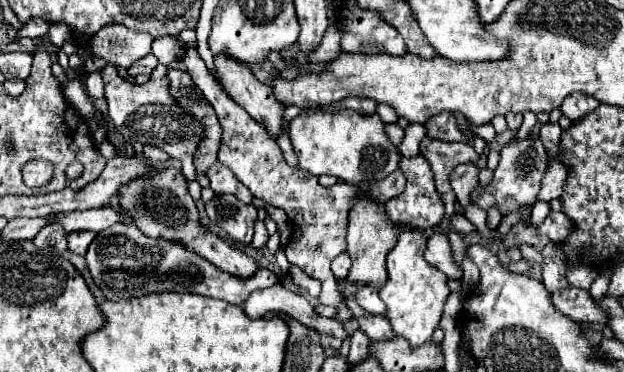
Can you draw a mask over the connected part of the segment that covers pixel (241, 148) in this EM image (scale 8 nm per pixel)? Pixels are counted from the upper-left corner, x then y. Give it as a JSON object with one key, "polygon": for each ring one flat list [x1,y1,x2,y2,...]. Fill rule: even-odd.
{"polygon":[[186,45,182,63,186,65,188,75,192,81,200,87,204,97,212,103,216,109,218,121,224,129,222,145,218,153,218,161,226,165,236,179,250,189,254,197,264,199,266,203,278,205,286,211,290,217,294,231,292,239,286,245,284,253,290,263,298,265,306,275,322,281,322,297,318,299,322,305,340,305,340,299,334,299,336,295,336,277,330,271,330,263,334,257,346,251,346,225,348,225,348,209,350,199,354,195,354,185,348,183,336,183,332,187,322,187,318,183,316,175,308,175,296,167,290,167,282,155,282,149,278,147,276,139,272,141,272,135,260,127,238,103,234,103,224,89,220,87,214,73,206,67,202,57,198,55,198,49,192,45]]}

